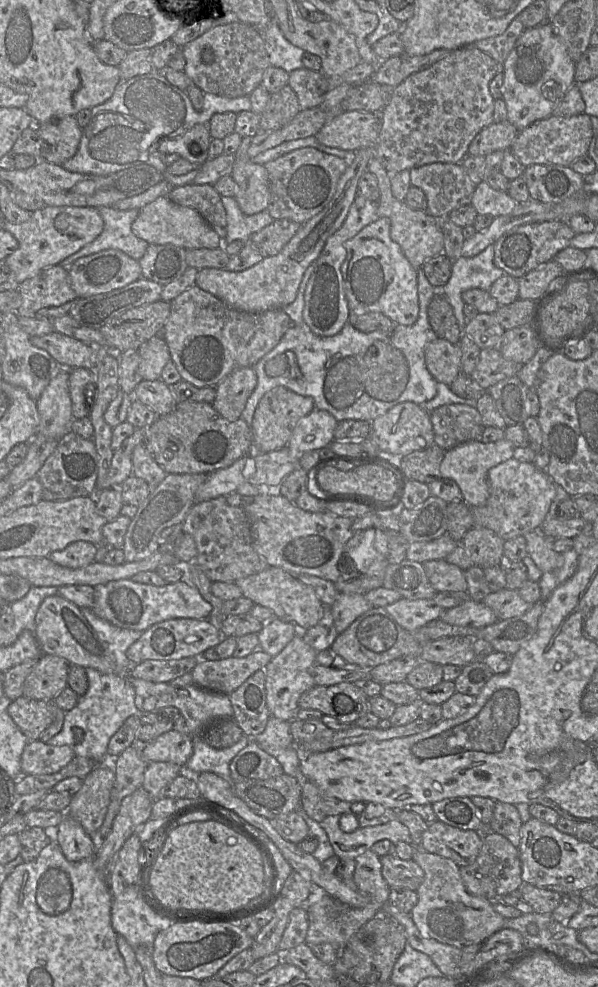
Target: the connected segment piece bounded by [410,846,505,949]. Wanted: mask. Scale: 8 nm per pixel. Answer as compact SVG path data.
M415 846L412 859L424 872L423 882L416 891L417 904L410 912L422 936L462 949L480 943L503 928L505 918L494 910L493 904L467 892L460 867L454 861Z

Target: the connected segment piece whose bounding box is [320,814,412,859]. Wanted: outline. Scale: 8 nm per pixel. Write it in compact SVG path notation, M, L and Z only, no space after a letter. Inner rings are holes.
M341 814L326 817L320 825L328 836L334 855L340 859L355 859L380 840L412 844L409 830L397 819L360 827L354 815Z

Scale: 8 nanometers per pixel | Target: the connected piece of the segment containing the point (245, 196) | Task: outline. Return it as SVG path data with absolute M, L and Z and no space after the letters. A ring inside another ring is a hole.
M251 137L241 140L231 173L236 183L234 198L247 216L266 210L270 200L267 170L264 165L254 163L248 155L251 140Z

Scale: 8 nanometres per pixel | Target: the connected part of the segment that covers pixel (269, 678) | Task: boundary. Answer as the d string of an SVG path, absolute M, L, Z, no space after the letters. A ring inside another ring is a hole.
M298 632L295 637L277 655L271 657L264 668L267 709L269 717L283 721L292 721L299 709L299 698L307 690L315 686L310 675L310 668L315 664L316 651L303 639Z

